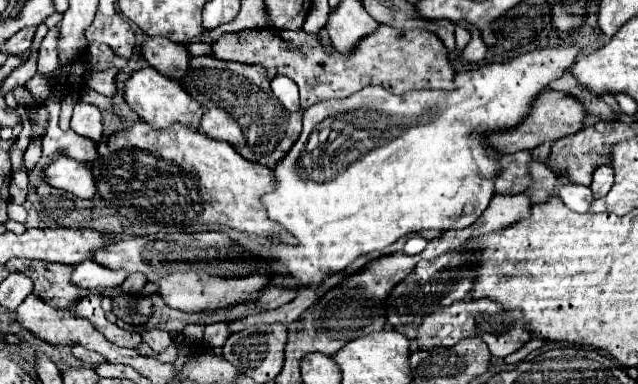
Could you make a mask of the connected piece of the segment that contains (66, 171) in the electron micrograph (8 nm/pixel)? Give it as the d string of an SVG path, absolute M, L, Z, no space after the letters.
M59 157L45 169L45 179L51 187L65 189L81 199L97 197L93 173L71 157Z

